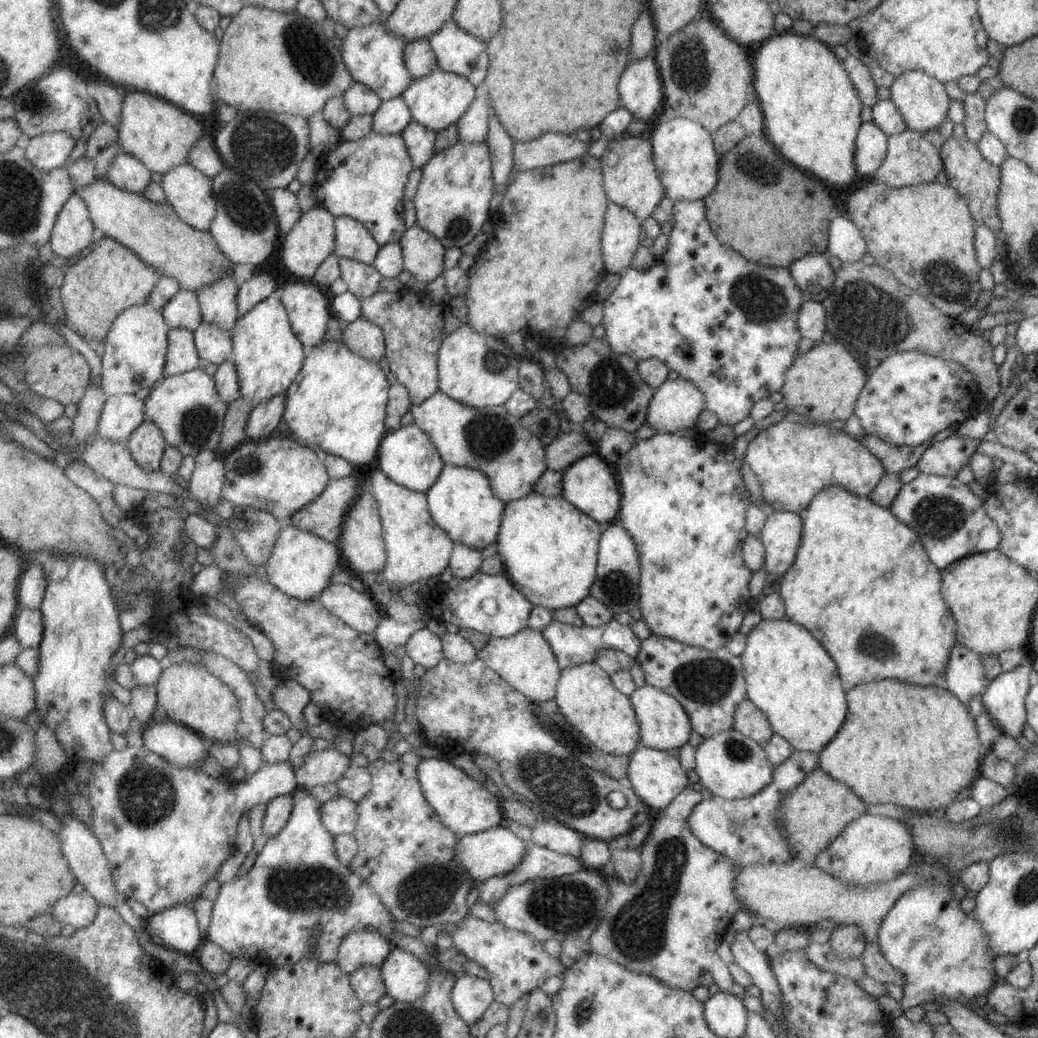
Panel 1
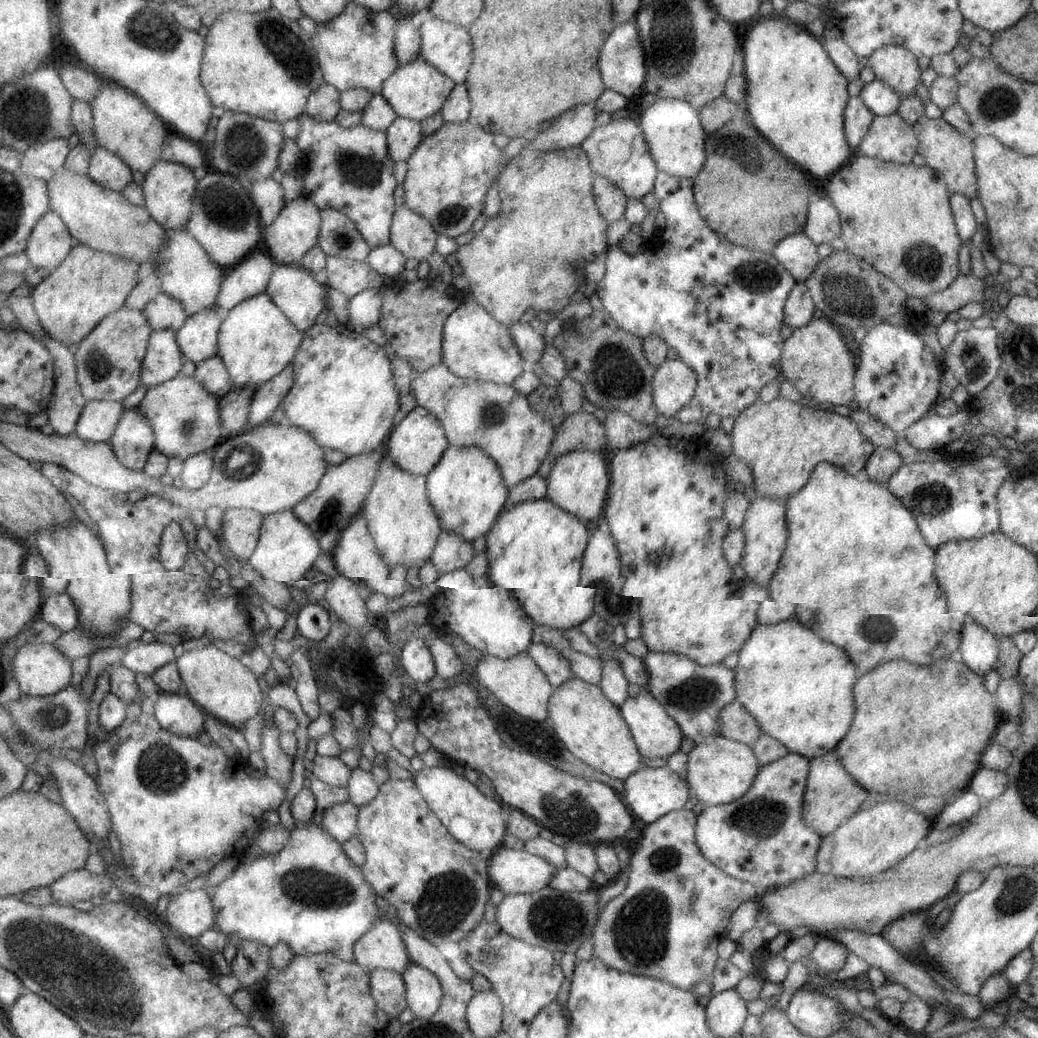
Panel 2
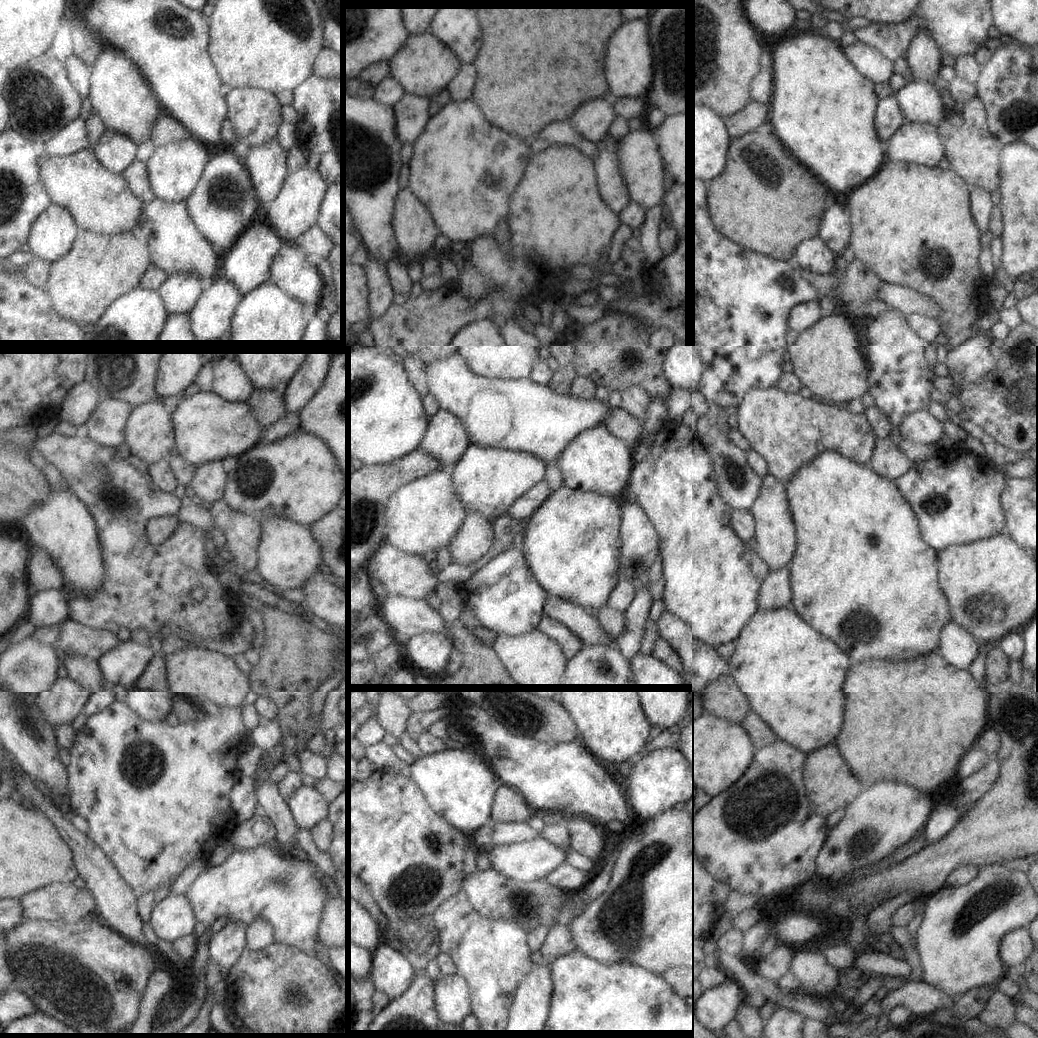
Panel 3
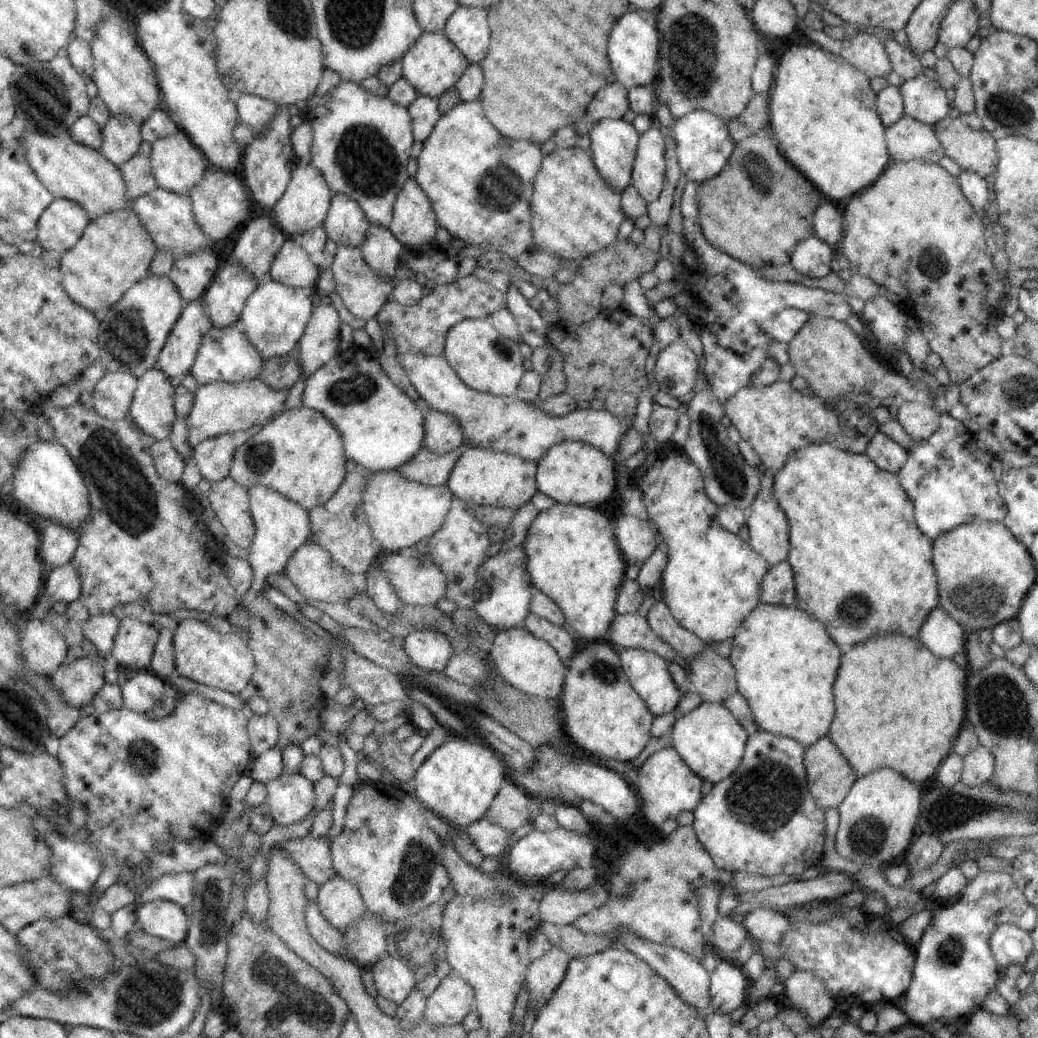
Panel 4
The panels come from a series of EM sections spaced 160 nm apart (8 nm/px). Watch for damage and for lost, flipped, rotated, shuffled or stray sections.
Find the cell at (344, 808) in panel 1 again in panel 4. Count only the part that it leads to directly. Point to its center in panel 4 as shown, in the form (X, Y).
(291, 796)

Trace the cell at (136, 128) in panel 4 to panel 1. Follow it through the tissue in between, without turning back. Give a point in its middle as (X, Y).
(129, 173)

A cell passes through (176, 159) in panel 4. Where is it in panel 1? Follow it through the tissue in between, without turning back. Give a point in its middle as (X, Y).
(192, 192)

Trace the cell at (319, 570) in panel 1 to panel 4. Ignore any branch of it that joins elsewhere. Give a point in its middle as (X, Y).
(283, 526)

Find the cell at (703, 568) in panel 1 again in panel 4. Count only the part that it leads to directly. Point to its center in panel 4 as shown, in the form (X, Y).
(713, 579)

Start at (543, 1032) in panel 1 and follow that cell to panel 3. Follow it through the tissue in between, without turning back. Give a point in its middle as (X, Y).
(530, 1007)

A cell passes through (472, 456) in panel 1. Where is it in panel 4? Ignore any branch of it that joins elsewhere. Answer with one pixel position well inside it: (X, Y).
(507, 425)

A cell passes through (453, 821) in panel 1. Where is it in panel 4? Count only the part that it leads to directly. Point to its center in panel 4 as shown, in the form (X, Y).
(457, 782)

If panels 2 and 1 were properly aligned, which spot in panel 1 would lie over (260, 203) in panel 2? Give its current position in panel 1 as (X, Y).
(276, 198)

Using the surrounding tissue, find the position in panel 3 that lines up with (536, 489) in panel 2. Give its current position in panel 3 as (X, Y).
(559, 477)

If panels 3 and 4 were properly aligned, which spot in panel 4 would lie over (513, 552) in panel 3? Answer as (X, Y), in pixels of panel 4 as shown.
(503, 557)

